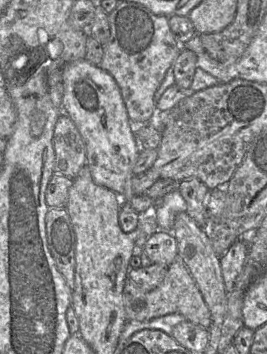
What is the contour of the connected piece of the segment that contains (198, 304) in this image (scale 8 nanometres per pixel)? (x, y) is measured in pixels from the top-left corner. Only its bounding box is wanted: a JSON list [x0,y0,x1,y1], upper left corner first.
[123,258,211,329]

